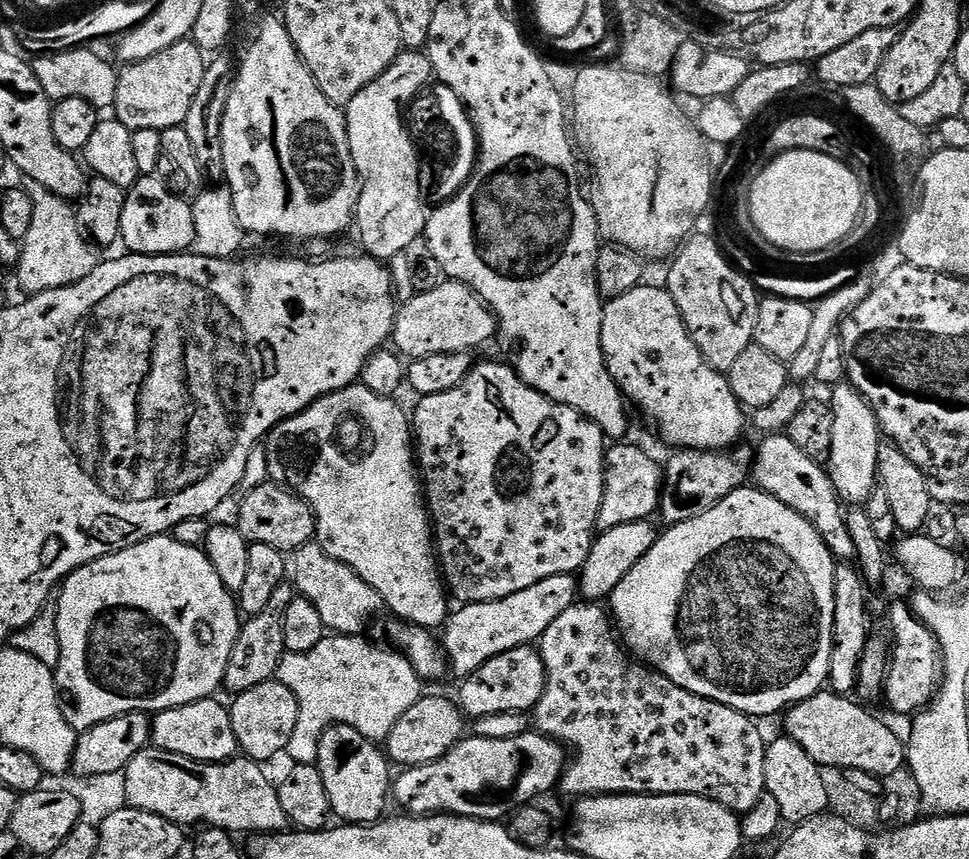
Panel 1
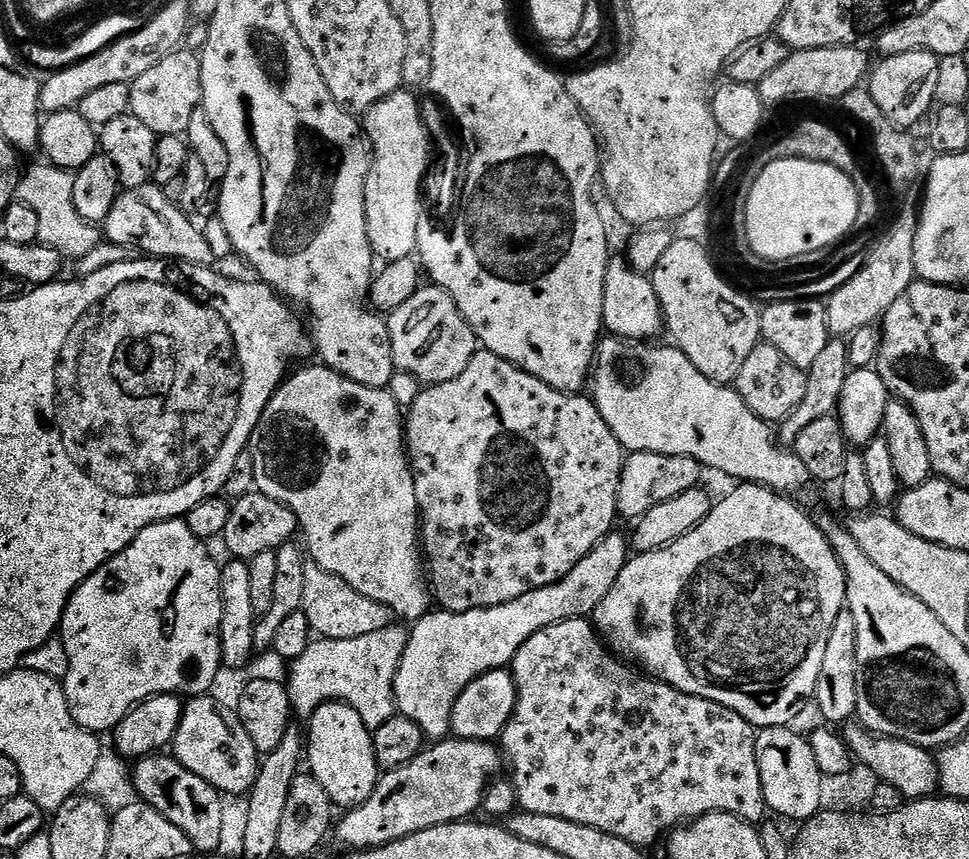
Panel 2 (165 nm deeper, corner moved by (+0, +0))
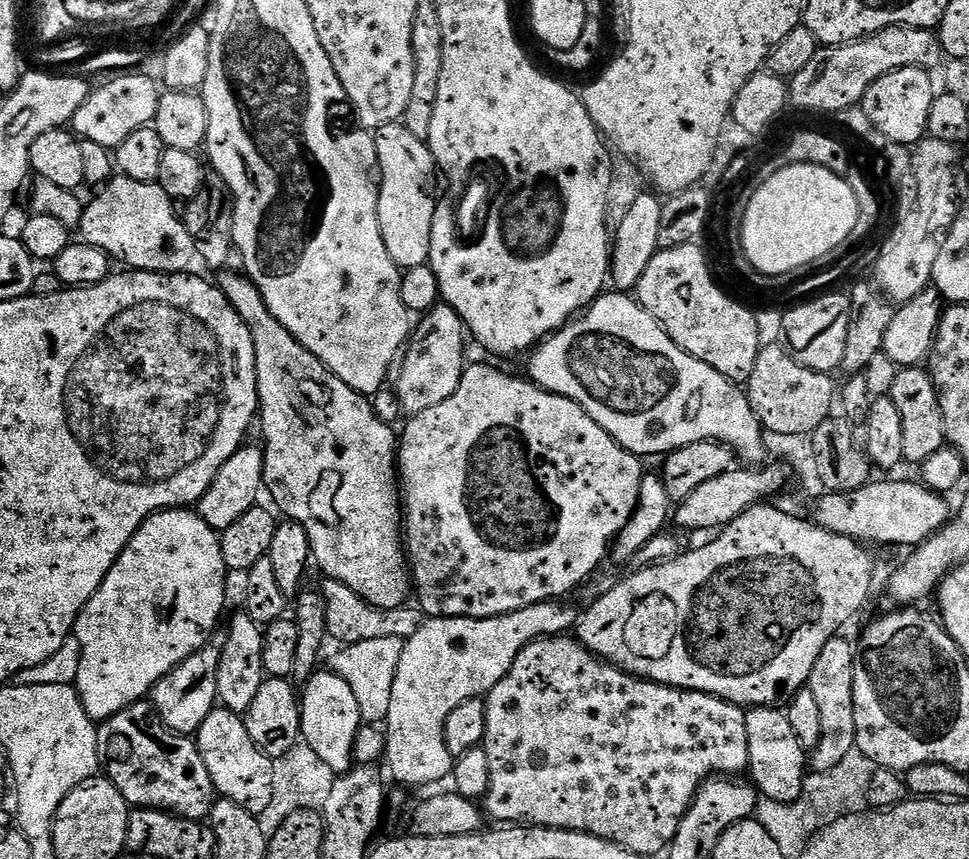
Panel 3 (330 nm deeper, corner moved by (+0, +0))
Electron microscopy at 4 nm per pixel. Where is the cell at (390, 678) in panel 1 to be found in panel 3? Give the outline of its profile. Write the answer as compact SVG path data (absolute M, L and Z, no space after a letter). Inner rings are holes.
M370 638L370 642L349 644L339 649L340 653L330 664L331 671L337 672L354 690L358 698L360 718L365 725L380 726L390 714L390 690L394 690L394 674L398 674L398 662L402 658L402 638Z

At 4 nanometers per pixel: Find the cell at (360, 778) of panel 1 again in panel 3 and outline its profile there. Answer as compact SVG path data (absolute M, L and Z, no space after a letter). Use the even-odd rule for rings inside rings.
M317 670L312 673L308 683L303 685L300 696L300 735L303 743L310 746L318 758L322 760L336 774L343 774L353 767L352 747L358 730L362 727L358 698L354 698L354 690L337 672L331 670Z

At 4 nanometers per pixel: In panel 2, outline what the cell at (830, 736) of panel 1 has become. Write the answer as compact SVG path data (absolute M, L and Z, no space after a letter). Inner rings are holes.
M852 722L843 729L845 744L859 763L866 765L880 779L898 790L905 801L927 800L937 795L940 788L940 770L937 757L929 749L914 746L914 742L902 742L898 738L877 736L859 723Z

